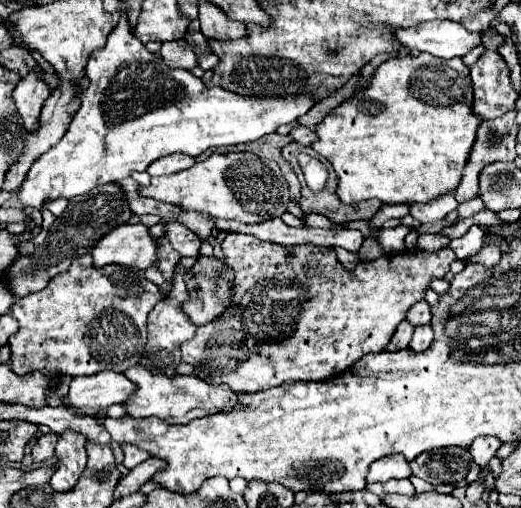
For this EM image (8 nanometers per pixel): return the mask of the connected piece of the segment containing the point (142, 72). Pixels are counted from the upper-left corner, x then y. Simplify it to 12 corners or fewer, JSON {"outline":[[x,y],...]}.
{"outline":[[126,16],[22,208],[174,152],[254,142],[314,106],[208,88]]}

